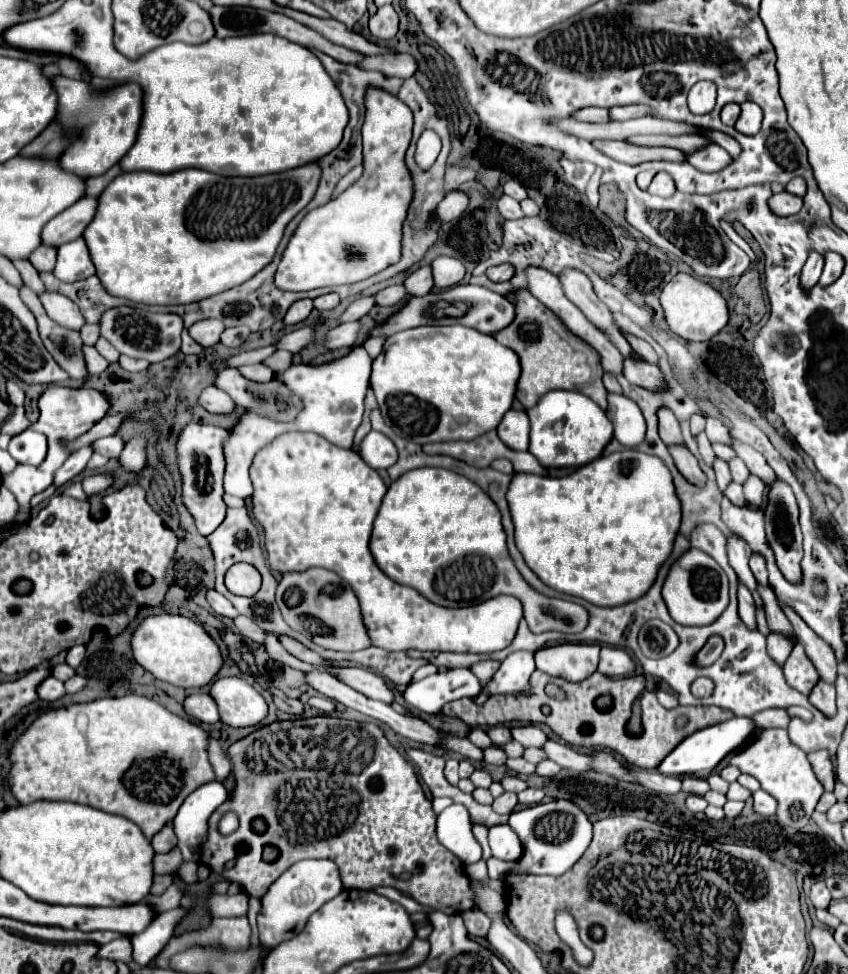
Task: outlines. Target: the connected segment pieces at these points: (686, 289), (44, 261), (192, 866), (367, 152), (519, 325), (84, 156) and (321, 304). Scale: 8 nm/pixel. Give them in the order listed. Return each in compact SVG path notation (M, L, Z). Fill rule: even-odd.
M678 273L670 283L666 283L660 303L670 331L686 341L710 341L728 323L728 305L720 291L688 273Z
M40 245L36 251L32 251L30 263L32 263L38 271L52 271L54 265L56 265L56 247Z
M184 861L182 867L180 867L180 879L186 881L186 883L196 883L196 869L198 869L196 863Z
M370 91L366 99L366 121L362 127L364 141L364 173L358 181L358 187L348 187L336 199L328 201L322 207L312 209L306 219L300 221L298 229L290 237L290 243L282 255L282 261L276 271L276 287L284 291L310 291L318 287L336 287L336 285L352 285L364 281L386 267L394 265L400 259L402 249L402 223L408 215L408 207L412 203L412 173L406 167L406 149L412 137L412 111L400 103L394 95L390 97L386 91ZM376 177L376 187L366 187L364 183Z
M516 291L518 303L516 303L516 319L504 329L498 331L494 337L504 347L510 347L520 357L522 375L518 381L516 399L526 407L532 409L540 397L554 389L578 389L586 397L590 397L596 405L606 409L606 389L602 385L602 369L592 369L586 363L584 353L572 349L564 339L558 337L558 333L548 325L548 319L554 317L554 313L544 307L536 297L530 295L530 291Z
M66 77L52 79L56 93L58 93L58 121L66 129L78 129L80 139L74 141L60 163L66 171L76 175L96 177L106 173L112 165L116 165L136 143L136 135L140 129L142 119L142 87L138 83L126 83L108 91L96 91L90 87L88 81L80 83Z
M328 293L328 295L322 295L322 297L316 297L316 299L314 299L314 307L316 307L318 311L334 309L338 303L340 303L340 297L338 297L336 293Z

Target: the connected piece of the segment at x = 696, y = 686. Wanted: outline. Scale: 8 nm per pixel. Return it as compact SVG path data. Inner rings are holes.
M700 677L698 681L692 683L692 693L694 693L696 697L700 697L700 699L702 699L702 697L708 697L708 695L712 693L712 681Z

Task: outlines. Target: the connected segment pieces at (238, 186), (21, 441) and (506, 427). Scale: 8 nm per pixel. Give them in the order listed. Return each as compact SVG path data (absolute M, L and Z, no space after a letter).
M308 163L284 173L248 179L222 177L204 169L180 169L168 175L150 171L122 173L100 195L96 217L86 227L84 239L96 265L96 275L100 277L104 287L108 287L110 295L146 305L194 303L242 285L258 271L262 271L274 259L286 225L314 197L318 181L318 163Z
M26 429L24 433L12 437L8 445L8 453L18 463L28 463L28 465L40 465L46 459L46 451L48 451L46 437L32 429Z
M510 409L498 425L498 437L516 451L528 451L528 435L530 435L530 419L526 411Z

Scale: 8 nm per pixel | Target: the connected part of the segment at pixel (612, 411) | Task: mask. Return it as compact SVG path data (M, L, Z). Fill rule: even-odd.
M608 393L606 415L614 425L614 437L622 445L636 447L638 443L642 443L646 435L646 421L642 417L640 407L630 397Z

